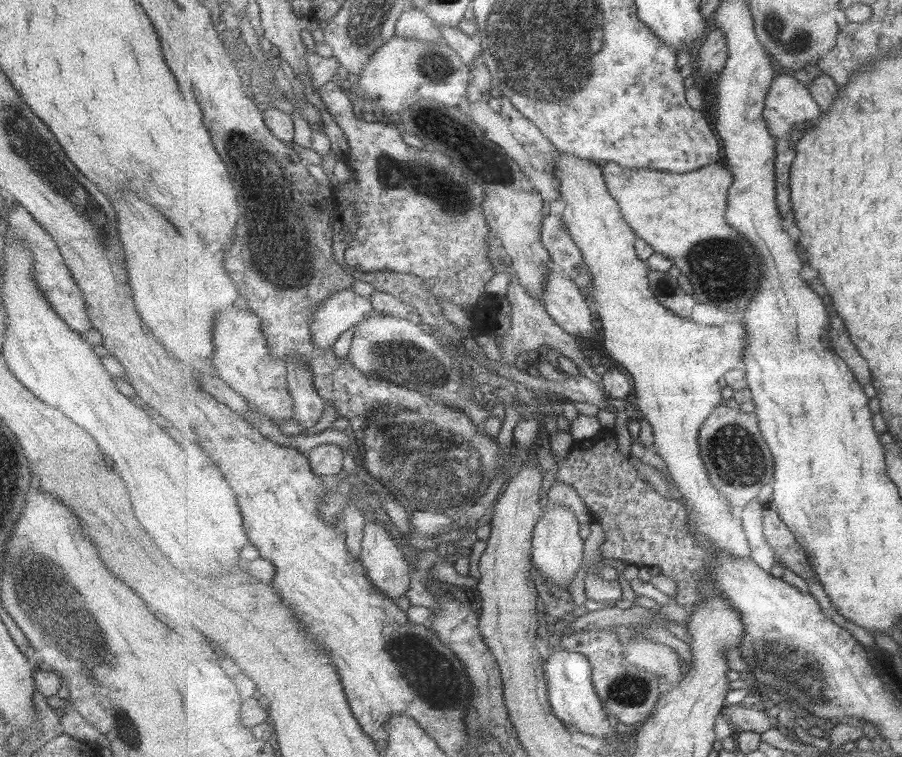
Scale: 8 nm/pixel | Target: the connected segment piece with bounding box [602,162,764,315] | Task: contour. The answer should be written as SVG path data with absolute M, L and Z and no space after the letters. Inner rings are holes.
M615 162L602 165L602 169L608 189L622 208L626 221L637 232L637 236L646 240L655 252L670 258L687 276L698 304L721 307L729 310L729 313L747 313L760 289L764 264L758 248L726 219L730 188L734 184L734 174L728 166L721 162L713 163L685 174L645 168L623 168Z

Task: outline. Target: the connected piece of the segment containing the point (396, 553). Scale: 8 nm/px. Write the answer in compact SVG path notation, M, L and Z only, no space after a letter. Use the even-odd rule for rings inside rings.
M370 514L368 517L362 542L362 556L359 559L365 567L366 575L373 583L373 587L386 594L389 598L401 598L409 590L413 566L410 565L410 561L403 555L393 537L387 534L381 525L378 525L378 520L372 518Z

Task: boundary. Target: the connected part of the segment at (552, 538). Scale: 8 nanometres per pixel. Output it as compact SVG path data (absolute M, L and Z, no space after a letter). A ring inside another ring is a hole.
M545 503L544 510L539 524L535 527L532 563L549 583L566 591L584 566L586 540L581 538L579 522L571 510L551 503Z

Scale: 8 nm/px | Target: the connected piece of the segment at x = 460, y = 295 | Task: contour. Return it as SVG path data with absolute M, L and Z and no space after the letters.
M333 80L330 83L323 85L319 90L319 94L322 97L322 101L326 104L327 110L333 115L334 120L338 122L338 125L345 131L347 138L349 139L350 146L347 153L344 155L344 159L349 167L349 170L351 171L349 181L353 181L358 184L358 187L354 191L349 191L349 187L347 187L347 185L338 183L335 191L337 204L341 204L345 200L351 201L356 206L356 211L358 212L358 236L346 248L346 261L348 264L374 275L383 272L386 269L395 272L416 274L424 279L427 286L431 288L433 294L435 294L441 302L445 299L446 302L451 302L451 304L459 306L465 315L473 321L474 330L477 330L479 334L487 333L489 335L495 335L498 327L497 316L500 314L501 302L499 302L499 298L489 296L487 292L485 292L485 284L487 284L487 282L495 276L496 270L490 263L490 258L488 257L490 249L488 247L488 238L493 237L493 234L491 233L485 211L483 210L483 187L478 182L475 182L469 175L463 174L463 171L458 166L455 166L455 163L451 160L451 158L439 150L427 151L405 144L403 141L402 127L400 127L399 124L393 124L393 120L383 120L383 118L386 118L384 116L374 122L366 122L363 119L357 118L357 116L353 114L353 104L351 104L351 100L349 100L347 91L343 90L339 86L339 82L337 80Z

